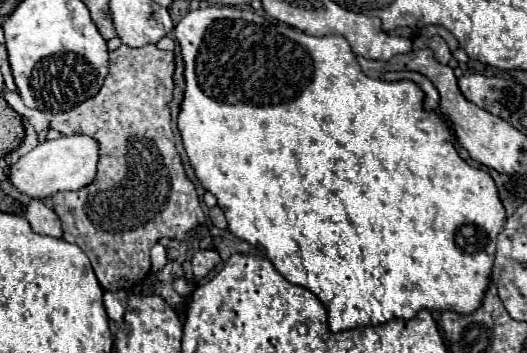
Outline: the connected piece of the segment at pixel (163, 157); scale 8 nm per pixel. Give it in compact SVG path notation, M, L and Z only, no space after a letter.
M122 44L120 48L116 48L114 52L110 52L110 74L106 76L100 92L96 96L92 96L90 100L74 106L72 110L68 112L60 112L52 118L52 124L50 128L62 132L62 134L90 134L92 138L96 138L100 142L100 148L102 148L102 154L100 154L100 168L98 168L98 176L96 180L78 190L78 192L56 192L52 196L52 202L54 202L54 212L60 216L62 220L62 228L64 228L64 240L72 242L72 244L78 244L86 256L90 258L92 262L92 268L96 272L96 278L100 282L100 286L104 290L110 290L110 292L116 292L116 290L130 290L134 288L136 284L140 284L148 274L150 274L150 248L162 238L162 236L174 236L174 240L186 240L188 238L188 232L198 228L198 226L204 226L206 224L206 216L200 208L200 200L198 200L198 194L196 194L196 188L192 184L192 180L188 180L186 172L184 172L184 166L182 166L182 158L176 150L176 144L174 144L174 134L172 134L172 124L170 124L170 108L168 104L172 102L174 98L174 52L166 52L166 50L158 50L156 44L146 44L142 48L132 48L132 46L126 46Z

